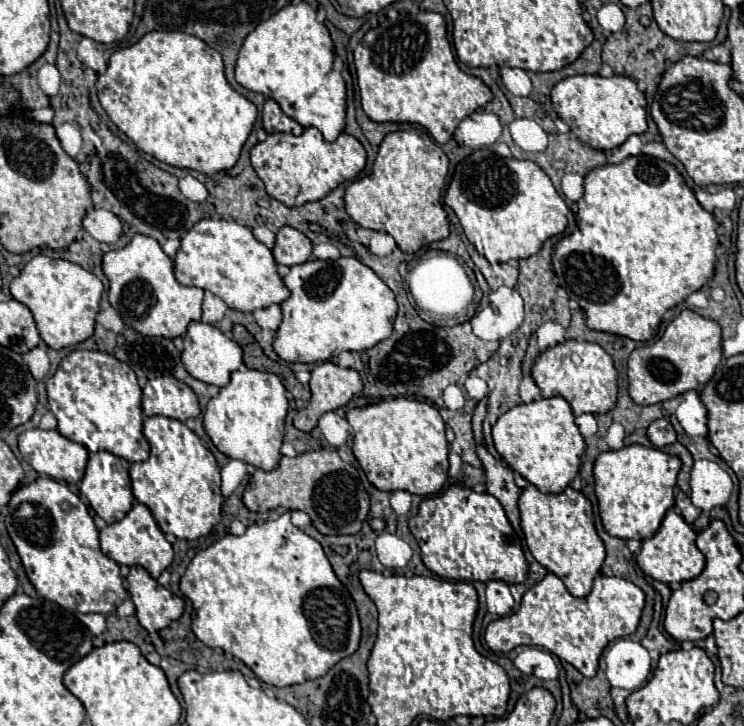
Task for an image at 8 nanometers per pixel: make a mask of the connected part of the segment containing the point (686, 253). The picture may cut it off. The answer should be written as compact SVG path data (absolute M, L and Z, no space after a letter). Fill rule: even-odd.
M639 155L639 157L627 157L625 161L617 165L603 165L595 167L585 175L585 195L577 201L577 231L563 237L555 249L553 249L553 271L557 277L557 285L563 287L569 295L569 299L577 301L579 307L585 313L585 325L595 331L605 331L621 337L629 337L633 341L651 341L655 329L661 323L661 317L667 309L675 307L679 301L689 297L691 293L699 291L707 281L713 277L713 267L715 267L715 249L717 249L717 223L709 211L705 211L699 201L695 199L695 193L687 187L683 175L667 161L649 157L649 155Z

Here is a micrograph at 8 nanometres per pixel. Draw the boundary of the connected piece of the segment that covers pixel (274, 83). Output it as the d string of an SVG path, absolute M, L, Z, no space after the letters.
M297 3L283 7L245 37L235 65L235 79L245 89L263 93L265 97L277 101L283 113L299 125L317 127L325 141L335 141L345 127L345 81L341 77L341 67L343 65L336 57L329 31L325 31L325 27L315 19L315 11L309 5L307 13L303 13L303 3Z

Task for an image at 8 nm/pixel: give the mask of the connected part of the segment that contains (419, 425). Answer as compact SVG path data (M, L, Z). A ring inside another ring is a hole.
M387 399L345 413L353 429L353 455L371 485L379 491L409 491L413 495L435 495L447 481L447 439L439 411L423 401Z

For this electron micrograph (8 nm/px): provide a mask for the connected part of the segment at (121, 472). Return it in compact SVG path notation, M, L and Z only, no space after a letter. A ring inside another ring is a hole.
M99 451L93 453L89 457L87 463L87 471L83 475L83 481L79 485L81 495L85 497L85 501L89 503L89 507L95 511L95 515L99 515L101 519L105 519L105 523L115 523L121 521L127 511L133 505L133 493L131 493L131 479L129 479L129 463L109 451Z

